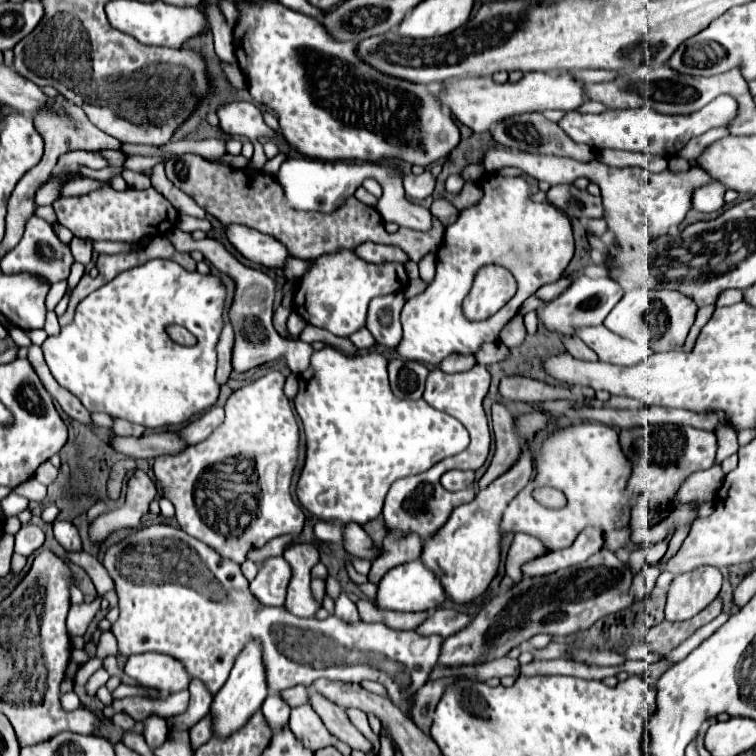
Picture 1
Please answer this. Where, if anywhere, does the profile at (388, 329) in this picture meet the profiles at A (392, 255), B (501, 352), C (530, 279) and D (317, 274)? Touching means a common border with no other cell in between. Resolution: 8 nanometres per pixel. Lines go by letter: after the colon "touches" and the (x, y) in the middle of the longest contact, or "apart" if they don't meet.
A: apart
B: apart
C: touches (401, 325)
D: touches (375, 298)

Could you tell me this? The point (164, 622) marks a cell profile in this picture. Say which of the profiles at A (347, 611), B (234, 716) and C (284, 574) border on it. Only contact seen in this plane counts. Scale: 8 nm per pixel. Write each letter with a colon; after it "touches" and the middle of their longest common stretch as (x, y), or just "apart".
A: touches (346, 619)
B: touches (262, 660)
C: touches (258, 601)

